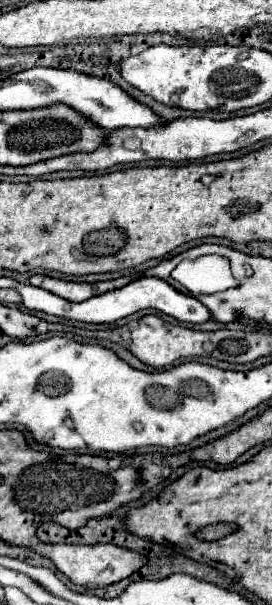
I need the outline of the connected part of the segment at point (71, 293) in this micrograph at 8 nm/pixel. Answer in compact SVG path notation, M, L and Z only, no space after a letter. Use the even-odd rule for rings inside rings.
M35 274L29 280L33 286L45 288L65 300L71 302L83 302L87 298L93 298L97 294L105 294L107 290L117 290L123 288L127 282L131 282L131 278L123 276L117 280L107 280L107 282L95 282L95 284L87 284L87 282L67 282L67 280L59 280L59 278L51 278L51 276L43 276L43 274Z

